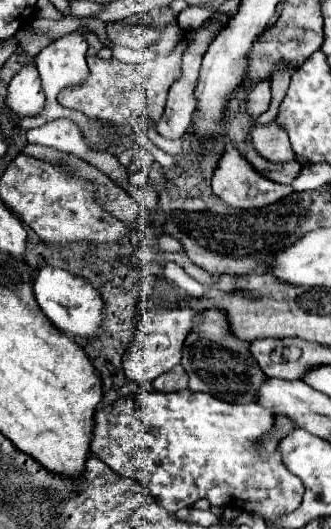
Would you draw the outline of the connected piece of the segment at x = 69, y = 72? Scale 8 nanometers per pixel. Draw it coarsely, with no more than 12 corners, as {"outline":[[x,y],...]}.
{"outline":[[82,34],[40,50],[36,66],[48,102],[90,76]]}

